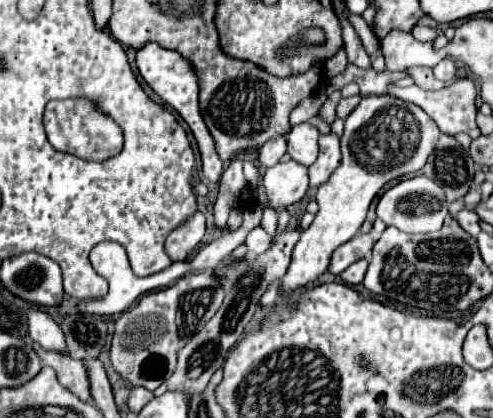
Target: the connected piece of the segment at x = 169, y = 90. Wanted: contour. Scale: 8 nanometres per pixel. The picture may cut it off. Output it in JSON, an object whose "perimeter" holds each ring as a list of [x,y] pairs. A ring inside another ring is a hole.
{"perimeter":[[[147,43],[143,49],[137,49],[135,61],[137,61],[139,73],[145,79],[145,83],[155,93],[159,93],[159,97],[165,99],[165,103],[169,107],[173,107],[185,119],[189,129],[193,131],[193,135],[197,139],[197,145],[199,145],[199,151],[201,151],[201,163],[203,163],[203,173],[206,179],[209,179],[211,183],[219,183],[221,173],[223,173],[223,161],[219,159],[219,153],[215,149],[215,139],[207,131],[207,125],[205,125],[205,121],[201,117],[201,109],[199,109],[199,77],[195,73],[195,67],[187,59],[183,59],[181,53],[165,49],[161,45],[157,45],[157,43]]]}

